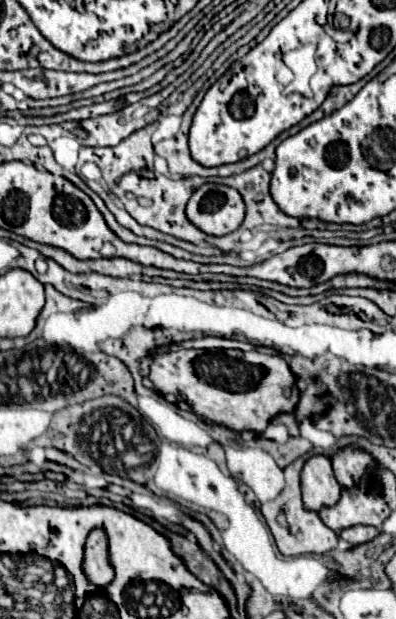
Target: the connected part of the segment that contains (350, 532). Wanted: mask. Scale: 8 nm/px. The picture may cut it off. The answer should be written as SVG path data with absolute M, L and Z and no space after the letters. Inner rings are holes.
M351 526L351 528L341 530L339 536L341 536L343 540L351 542L353 546L359 546L359 544L365 544L365 542L373 540L377 534L379 534L379 532L377 532L377 528L373 528L373 526Z

